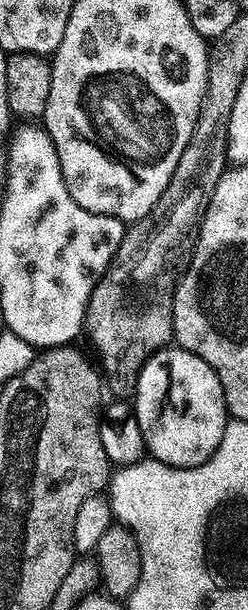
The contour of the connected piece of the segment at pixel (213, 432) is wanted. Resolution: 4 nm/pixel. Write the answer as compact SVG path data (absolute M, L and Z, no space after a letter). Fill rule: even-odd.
M175 345L160 348L145 360L139 375L136 376L135 391L134 414L138 421L138 429L142 429L147 454L151 458L171 467L197 467L205 463L218 449L222 433L230 422L230 416L224 403L222 385L214 369L210 369L210 365L202 361L202 357L183 351L181 347Z

